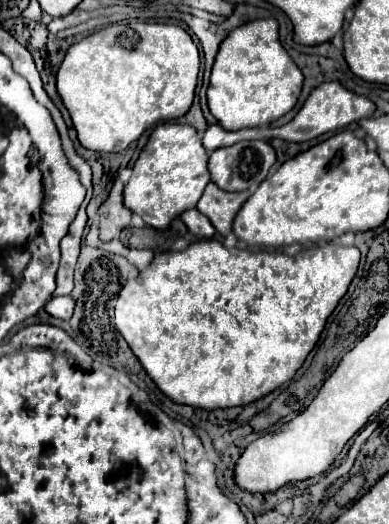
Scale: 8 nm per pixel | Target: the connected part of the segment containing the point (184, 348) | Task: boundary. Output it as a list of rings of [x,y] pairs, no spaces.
[[[212,239],[196,241],[196,243],[188,245],[184,251],[156,253],[152,263],[148,265],[148,269],[140,271],[136,277],[132,277],[124,283],[122,291],[118,293],[116,307],[114,307],[114,325],[120,331],[120,335],[126,339],[126,343],[130,345],[132,353],[138,357],[144,371],[156,383],[156,387],[174,403],[200,407],[200,409],[208,409],[208,411],[248,405],[248,403],[254,403],[254,401],[262,399],[264,395],[272,393],[282,383],[290,381],[294,377],[294,373],[302,367],[306,355],[316,345],[316,341],[318,341],[318,337],[326,325],[326,319],[336,309],[342,295],[348,291],[348,285],[356,275],[358,263],[360,263],[360,251],[356,247],[342,247],[336,243],[328,243],[326,247],[306,249],[306,251],[300,251],[298,255],[290,257],[284,253],[270,253],[268,251],[248,253],[248,251],[242,251],[236,247],[226,249],[220,241],[212,241]]]

